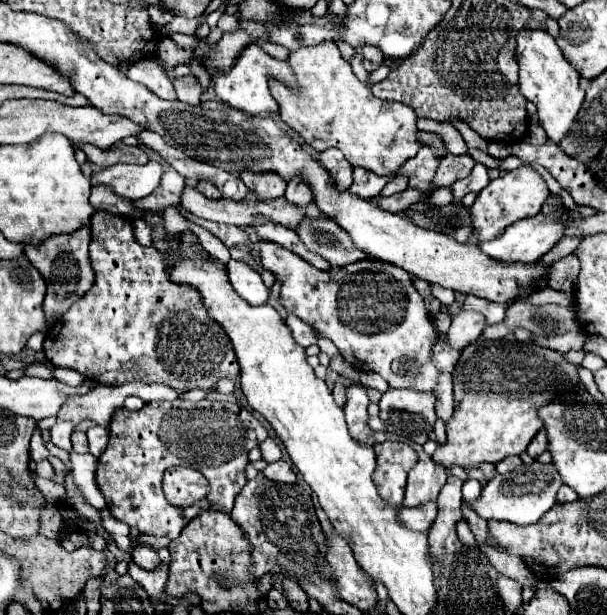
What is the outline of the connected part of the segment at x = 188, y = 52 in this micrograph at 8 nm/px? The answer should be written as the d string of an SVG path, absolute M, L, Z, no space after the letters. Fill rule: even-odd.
M169 37L163 38L157 47L156 57L160 58L161 65L166 73L167 68L175 68L179 64L190 65L193 59L194 49L198 45L191 48L181 48Z

